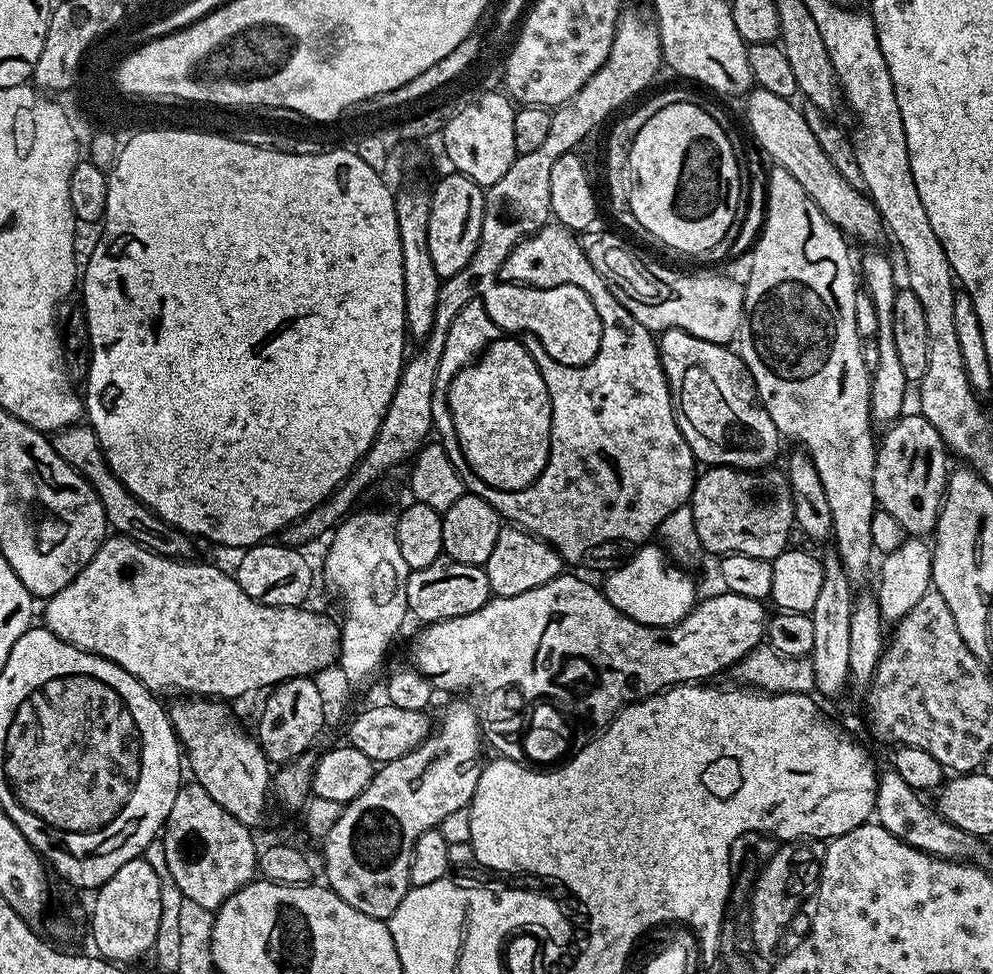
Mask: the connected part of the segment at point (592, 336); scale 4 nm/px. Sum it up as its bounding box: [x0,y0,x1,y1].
[480,280,602,368]

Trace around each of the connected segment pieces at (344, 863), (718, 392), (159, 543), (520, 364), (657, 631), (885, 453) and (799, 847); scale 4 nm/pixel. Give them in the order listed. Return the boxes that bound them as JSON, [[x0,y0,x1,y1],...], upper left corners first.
[[322,698,482,922],[659,328,782,470],[51,422,193,558],[448,339,553,492],[411,574,770,697],[874,415,950,538],[752,842,822,955]]

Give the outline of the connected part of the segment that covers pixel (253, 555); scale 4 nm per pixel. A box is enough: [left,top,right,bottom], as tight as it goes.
[234,542,312,608]

